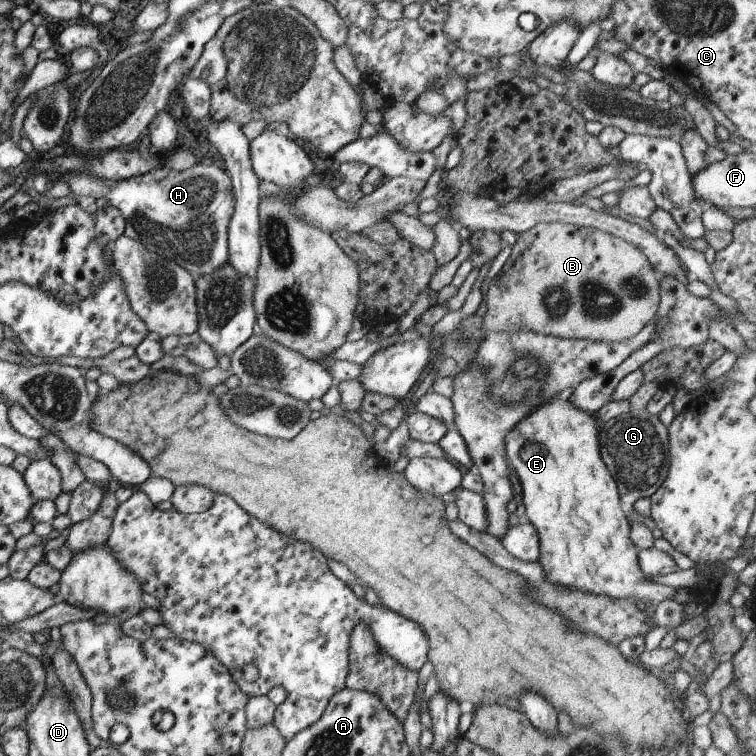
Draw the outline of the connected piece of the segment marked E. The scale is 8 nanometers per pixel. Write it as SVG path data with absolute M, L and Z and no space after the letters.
M567 395L555 396L521 418L505 434L503 442L508 465L519 480L525 516L539 536L538 561L544 580L555 586L607 596L609 600L653 603L665 598L673 600L675 588L647 580L639 568L638 551L629 538L630 523L626 518L626 510L620 503L617 485L599 454L598 421L593 413L575 408Z

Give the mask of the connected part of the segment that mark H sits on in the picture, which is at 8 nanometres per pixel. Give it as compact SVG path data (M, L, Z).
M196 162L179 172L167 168L147 170L141 176L119 182L105 182L87 172L63 174L50 180L67 184L71 190L69 195L105 198L109 206L117 208L123 215L123 235L176 262L194 280L209 276L228 262L227 229L235 196L226 171L209 162Z

